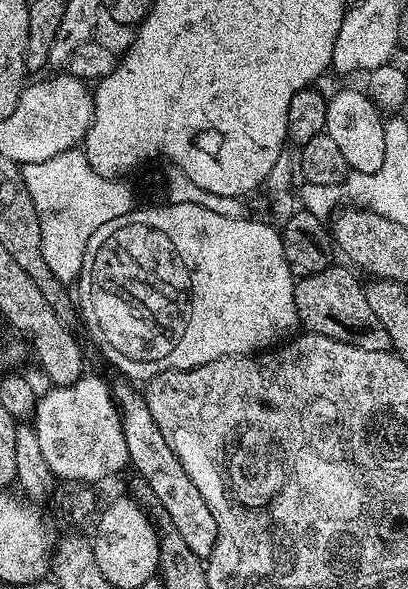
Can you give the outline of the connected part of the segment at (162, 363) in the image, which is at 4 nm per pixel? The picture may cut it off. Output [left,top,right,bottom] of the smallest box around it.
[79,202,299,382]

